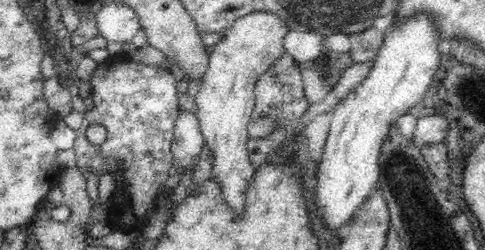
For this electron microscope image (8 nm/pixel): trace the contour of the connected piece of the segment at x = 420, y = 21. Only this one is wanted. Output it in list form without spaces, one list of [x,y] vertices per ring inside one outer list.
[[[415,16],[403,23],[392,23],[370,76],[333,108],[315,188],[315,206],[327,230],[337,232],[345,226],[366,196],[377,188],[381,144],[391,127],[400,126],[399,117],[423,98],[441,64],[440,58],[439,31],[431,17]]]

